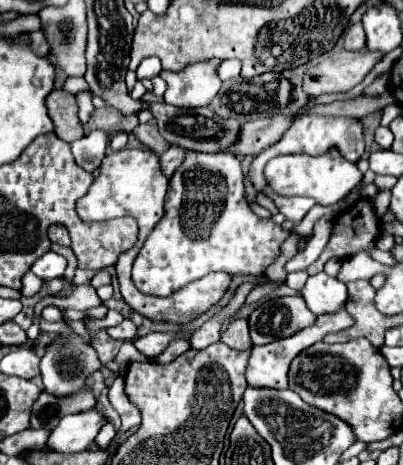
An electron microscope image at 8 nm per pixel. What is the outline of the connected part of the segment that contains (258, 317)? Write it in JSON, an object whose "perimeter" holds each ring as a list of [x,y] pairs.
{"perimeter":[[[273,297],[249,315],[251,341],[255,345],[263,345],[285,339],[305,327],[311,327],[315,321],[317,317],[309,313],[303,297]]]}

